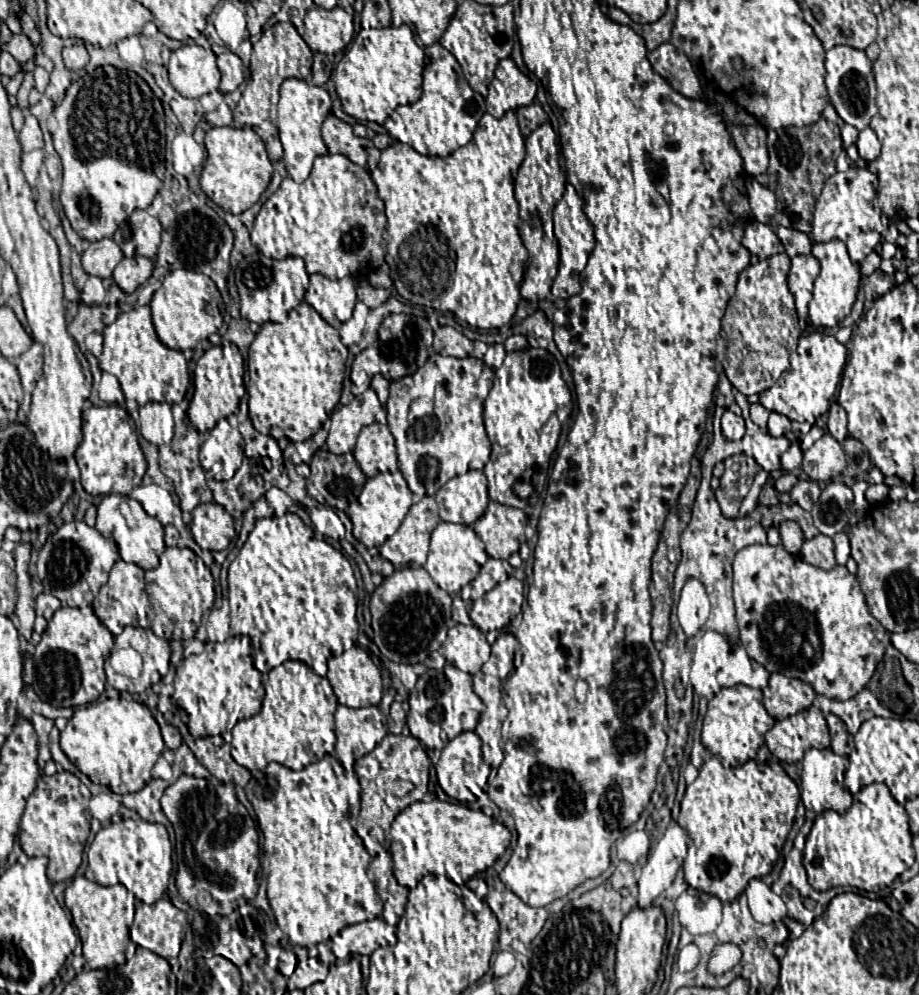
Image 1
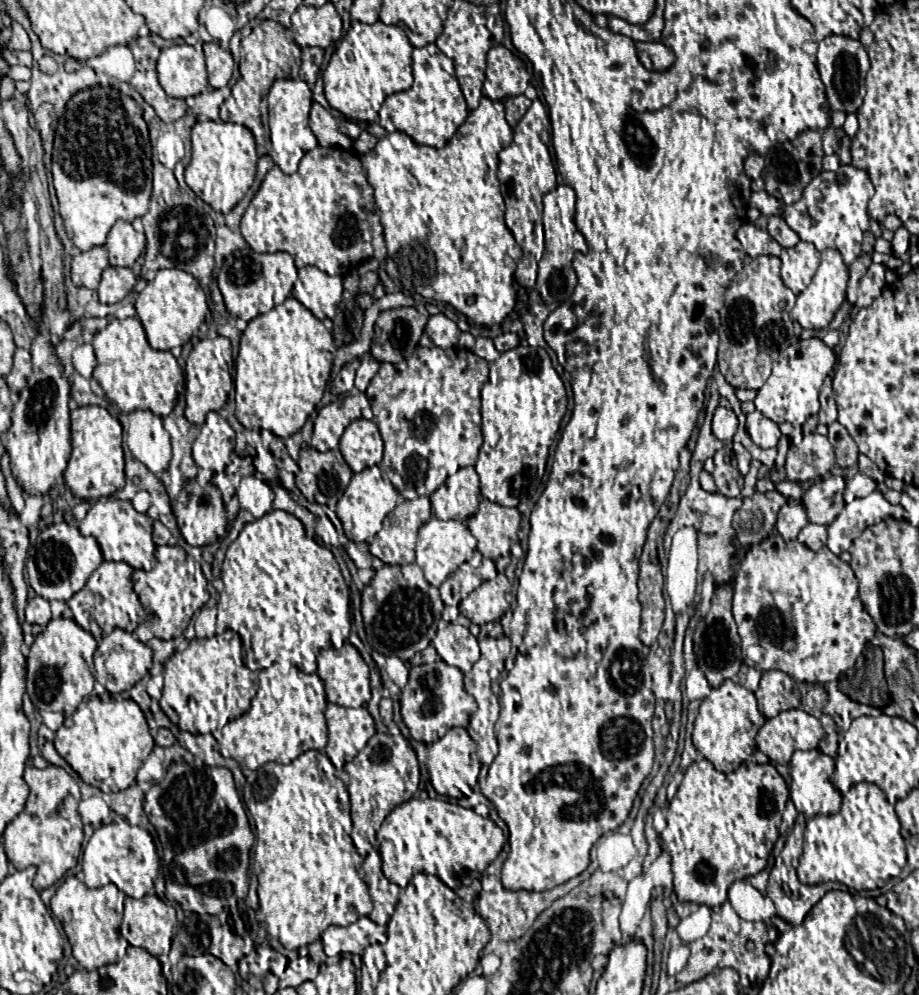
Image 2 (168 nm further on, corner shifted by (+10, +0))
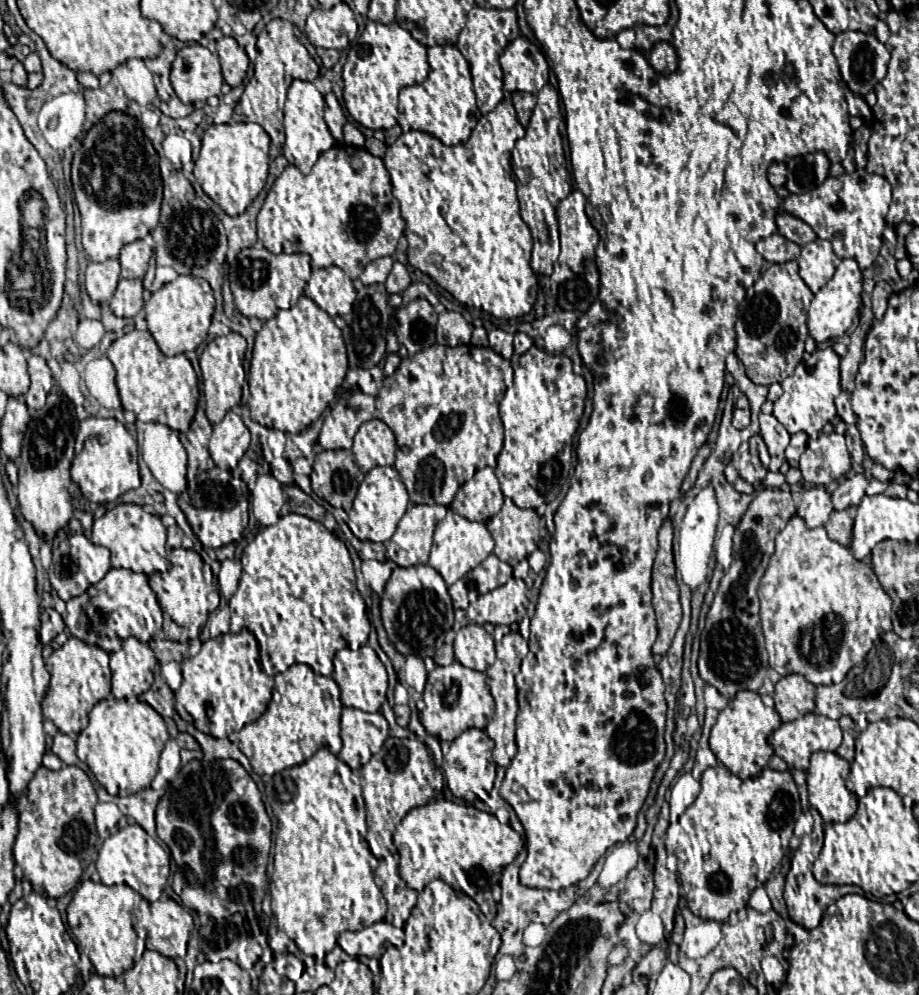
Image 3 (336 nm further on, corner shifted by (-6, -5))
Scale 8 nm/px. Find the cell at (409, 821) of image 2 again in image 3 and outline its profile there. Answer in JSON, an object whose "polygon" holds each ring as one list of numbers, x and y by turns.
{"polygon":[[446,799,430,801,408,811,394,831,394,845,400,855,400,877,410,889,422,891,430,881,442,879,452,889,462,889,470,897,496,885,502,869,524,847,522,837,510,825,502,825,494,815]]}

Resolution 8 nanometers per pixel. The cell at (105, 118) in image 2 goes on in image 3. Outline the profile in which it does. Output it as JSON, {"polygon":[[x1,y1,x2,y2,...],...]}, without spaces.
{"polygon":[[112,111,88,131,72,161,72,185,82,215,82,247,92,261,118,259,124,245,144,239,158,225,162,203,158,153,134,117]]}

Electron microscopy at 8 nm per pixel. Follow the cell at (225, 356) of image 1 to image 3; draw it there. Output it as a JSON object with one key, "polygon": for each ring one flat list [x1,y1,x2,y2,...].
{"polygon":[[230,332,212,339,200,355,202,385,204,385,204,397,206,397,206,417,210,419,210,423,220,423,224,413,240,403,242,386,246,383,246,374,242,366,246,349,245,338,238,333]]}

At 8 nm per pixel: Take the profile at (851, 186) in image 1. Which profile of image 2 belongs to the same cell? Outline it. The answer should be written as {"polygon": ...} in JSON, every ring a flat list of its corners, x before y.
{"polygon":[[840,166,836,170,836,176,834,172,818,174,804,190,804,196,796,204,792,204,788,212,784,212,784,208,780,208,780,204,776,204,776,200,772,200,772,196,768,196,766,192,752,192,750,206,758,208,764,216,782,214,788,226,800,236,800,240,814,244,820,252,824,248,836,248,842,254,844,262,850,264,854,258,860,256,862,236,870,228,866,206,872,198,872,192,874,186,866,172,860,172,854,166]]}

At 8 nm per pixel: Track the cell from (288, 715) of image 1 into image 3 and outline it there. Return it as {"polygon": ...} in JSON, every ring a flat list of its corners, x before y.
{"polygon":[[296,663,286,673,274,677,272,701,264,715,238,731,240,749,258,775,274,775,292,765,300,765,320,747,330,747,336,755,342,749,340,711,342,703,336,681,314,673,308,665]]}

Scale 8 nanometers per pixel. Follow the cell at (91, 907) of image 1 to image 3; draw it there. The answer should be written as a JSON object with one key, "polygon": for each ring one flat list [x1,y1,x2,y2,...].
{"polygon":[[82,881,68,905,68,929,80,949,90,957,98,975,114,977,124,973,134,963,136,931,134,931,134,889,128,885,102,885]]}

